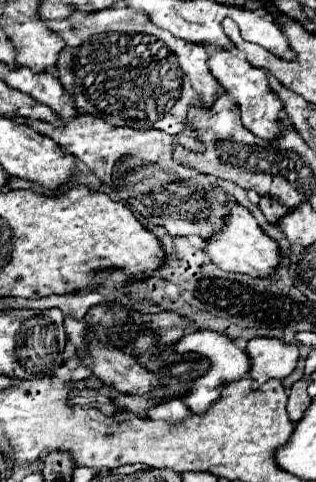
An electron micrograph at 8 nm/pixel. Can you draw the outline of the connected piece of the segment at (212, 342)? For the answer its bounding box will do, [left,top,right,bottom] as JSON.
[176,331,252,415]

